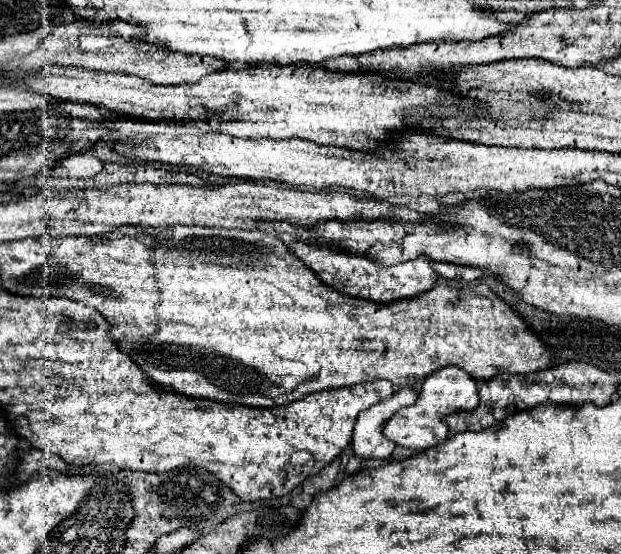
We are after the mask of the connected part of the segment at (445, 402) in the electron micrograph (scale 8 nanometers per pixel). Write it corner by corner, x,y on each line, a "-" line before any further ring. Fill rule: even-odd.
447,366
441,370
435,370
425,378
417,402
393,414
383,432
389,440
397,442
399,446
411,448
415,452
423,452
427,448
441,444
447,438
447,424
443,424
443,418
447,414
453,414
459,410
473,410
477,404
479,404
477,382
465,370
457,366

